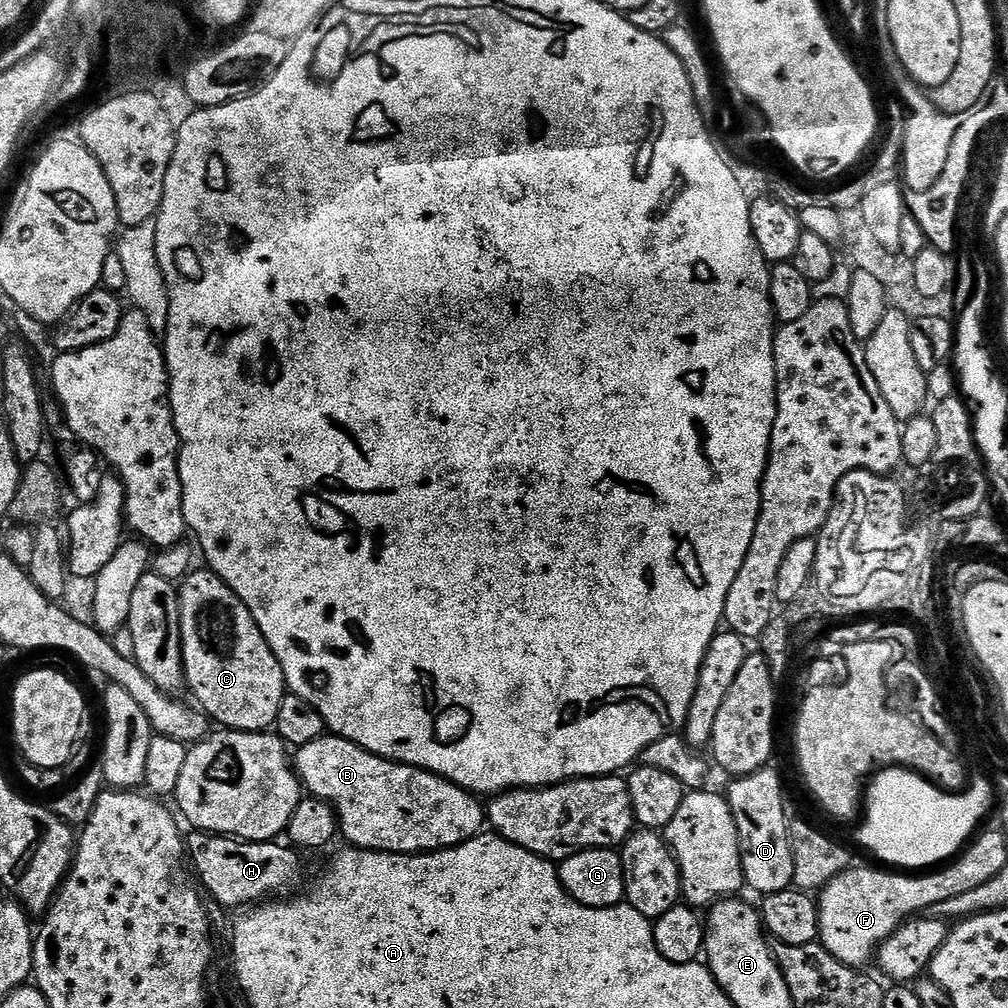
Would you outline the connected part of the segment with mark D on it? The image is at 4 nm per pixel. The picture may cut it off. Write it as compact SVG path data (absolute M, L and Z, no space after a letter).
M765 766L749 776L733 779L727 790L728 805L738 826L744 883L750 889L769 896L793 887L794 854L788 833L789 809L784 809L784 784L772 766Z

